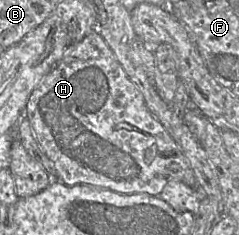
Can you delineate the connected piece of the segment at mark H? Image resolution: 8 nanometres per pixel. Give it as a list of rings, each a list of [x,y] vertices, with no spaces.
[[[97,30],[72,45],[43,77],[31,92],[24,114],[40,148],[53,162],[57,180],[68,186],[83,184],[120,194],[158,196],[168,182],[179,181],[201,191],[181,148],[149,111],[143,95]]]

